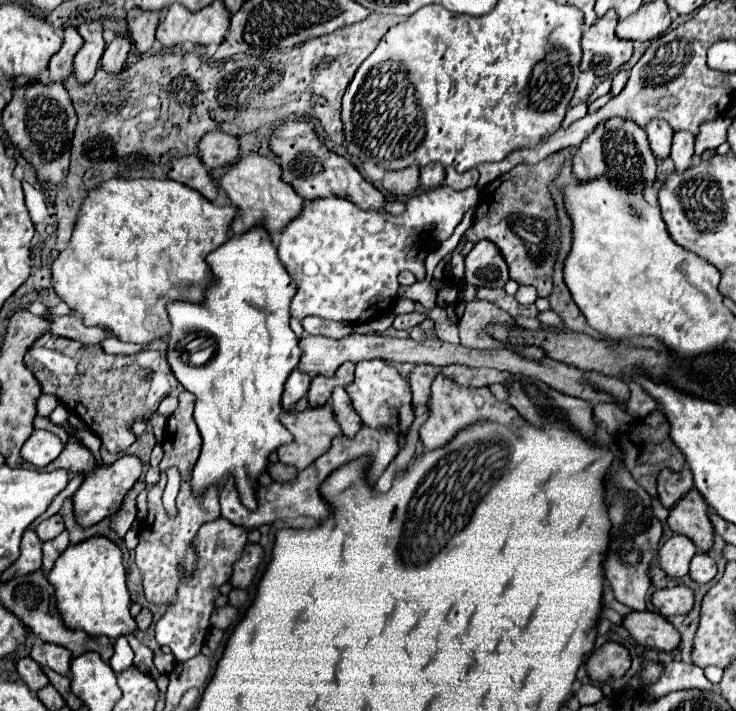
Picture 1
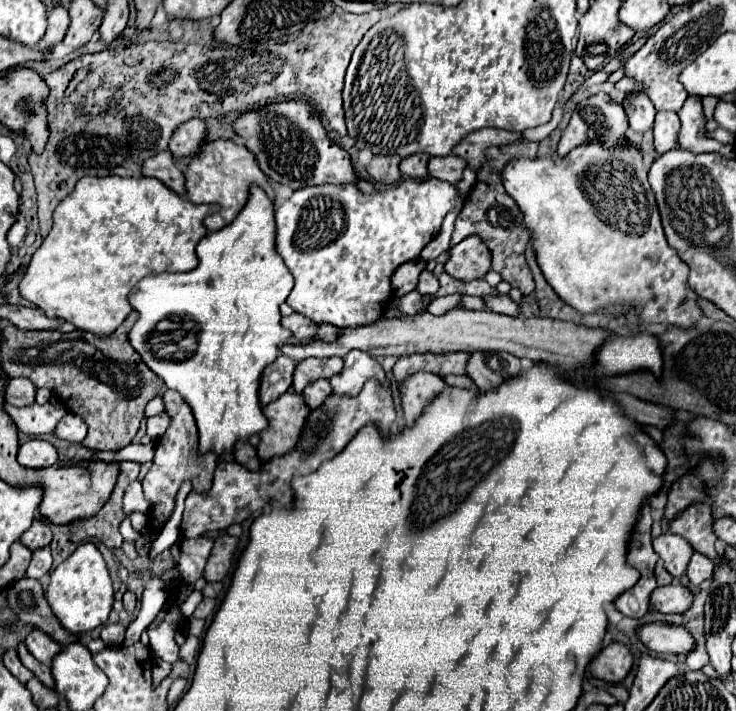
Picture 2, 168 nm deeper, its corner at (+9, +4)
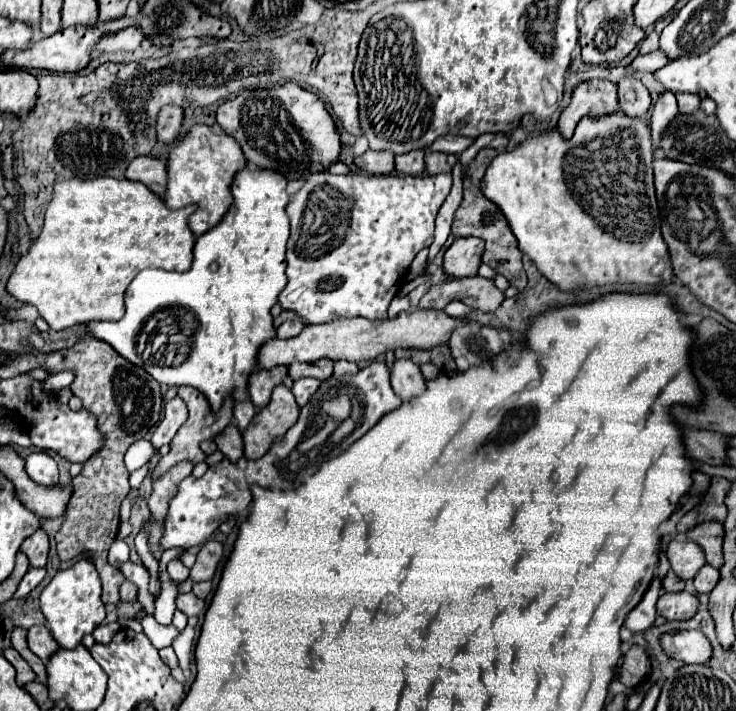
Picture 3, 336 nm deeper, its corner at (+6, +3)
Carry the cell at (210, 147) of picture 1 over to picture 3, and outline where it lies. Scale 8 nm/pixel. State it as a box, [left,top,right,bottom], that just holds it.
[157,107,183,145]

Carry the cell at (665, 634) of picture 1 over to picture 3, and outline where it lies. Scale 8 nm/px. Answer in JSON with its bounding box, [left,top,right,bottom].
[659,631,711,663]

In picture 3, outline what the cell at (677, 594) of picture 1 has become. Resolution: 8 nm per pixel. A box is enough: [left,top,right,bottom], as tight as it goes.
[657,591,697,621]

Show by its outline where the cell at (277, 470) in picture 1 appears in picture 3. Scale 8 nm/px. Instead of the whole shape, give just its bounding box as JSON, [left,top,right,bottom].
[215,423,243,463]

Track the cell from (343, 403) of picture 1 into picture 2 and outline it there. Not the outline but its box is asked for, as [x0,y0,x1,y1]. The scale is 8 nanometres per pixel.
[302,380,332,408]

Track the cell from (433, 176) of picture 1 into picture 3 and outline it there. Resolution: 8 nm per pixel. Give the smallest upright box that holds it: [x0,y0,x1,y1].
[395,149,425,175]

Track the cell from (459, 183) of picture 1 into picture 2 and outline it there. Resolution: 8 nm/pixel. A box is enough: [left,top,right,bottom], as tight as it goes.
[428,154,466,184]

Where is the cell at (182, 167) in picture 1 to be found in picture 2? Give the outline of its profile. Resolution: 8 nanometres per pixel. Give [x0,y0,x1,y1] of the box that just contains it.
[142,150,186,196]

